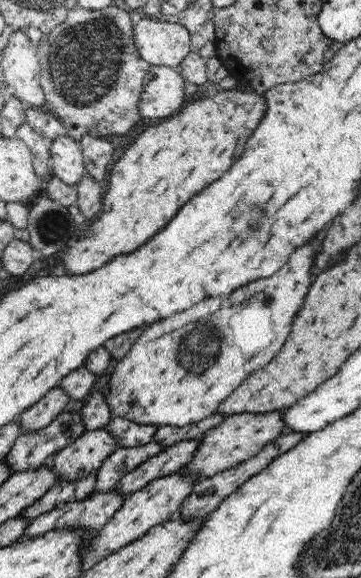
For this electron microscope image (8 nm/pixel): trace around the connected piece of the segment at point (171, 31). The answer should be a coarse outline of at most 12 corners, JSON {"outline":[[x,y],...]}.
{"outline":[[134,21],[138,53],[176,68],[191,52],[177,23]]}

